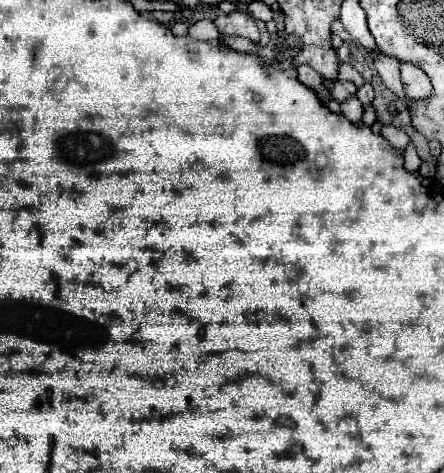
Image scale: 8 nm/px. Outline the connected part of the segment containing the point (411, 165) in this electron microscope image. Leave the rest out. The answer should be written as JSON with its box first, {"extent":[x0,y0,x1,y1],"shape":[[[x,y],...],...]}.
{"extent":[405,145,421,173],"shape":[[[409,145],[407,151],[405,151],[405,169],[411,171],[411,173],[417,173],[419,171],[419,165],[421,165],[421,159],[419,159],[415,147]]]}

